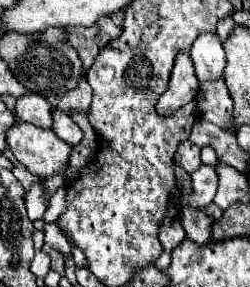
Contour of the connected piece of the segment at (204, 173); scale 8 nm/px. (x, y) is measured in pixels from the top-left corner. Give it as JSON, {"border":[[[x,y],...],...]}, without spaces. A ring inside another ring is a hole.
{"border":[[[199,167],[191,173],[191,193],[183,195],[183,201],[193,209],[207,207],[217,191],[217,173],[215,167]]]}

